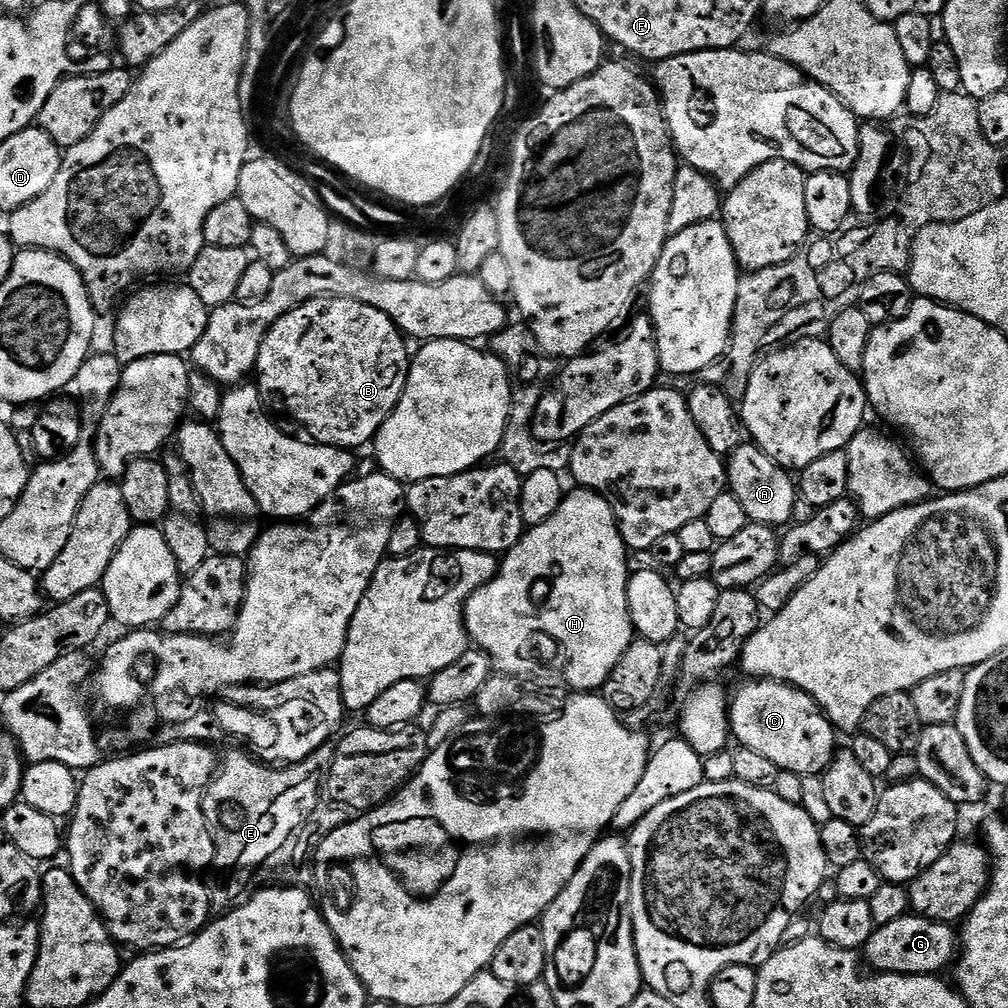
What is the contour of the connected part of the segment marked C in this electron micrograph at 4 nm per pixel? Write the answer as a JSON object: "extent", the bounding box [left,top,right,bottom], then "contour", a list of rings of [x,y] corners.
{"extent":[730,678,838,778],"contour":[[[752,678],[744,683],[748,684],[730,696],[730,732],[735,743],[772,759],[784,774],[803,778],[827,772],[838,751],[838,732],[816,705],[816,699],[778,680]]]}

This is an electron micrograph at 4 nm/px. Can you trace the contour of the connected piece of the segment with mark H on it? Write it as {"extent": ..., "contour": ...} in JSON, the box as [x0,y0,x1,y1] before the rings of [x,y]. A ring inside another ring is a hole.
{"extent":[464,487,634,718],"contour":[[[577,487],[576,492],[569,491],[565,495],[562,506],[558,506],[558,510],[554,510],[554,514],[550,514],[550,518],[546,522],[542,522],[538,526],[528,528],[524,535],[520,537],[518,543],[512,547],[509,552],[503,553],[502,559],[499,561],[496,576],[490,581],[483,584],[472,597],[468,599],[464,607],[464,626],[468,631],[469,641],[479,651],[487,652],[493,661],[508,660],[512,656],[512,652],[528,652],[532,647],[548,648],[551,644],[557,644],[560,647],[560,660],[564,665],[559,665],[559,680],[555,683],[557,690],[564,696],[561,699],[561,706],[558,715],[562,718],[568,716],[568,708],[571,704],[577,704],[579,700],[583,702],[592,702],[595,695],[592,692],[603,689],[604,684],[610,678],[610,674],[614,670],[614,666],[618,666],[618,662],[622,662],[622,654],[626,654],[628,647],[632,645],[634,639],[634,629],[632,627],[632,619],[630,618],[630,610],[628,609],[628,577],[630,575],[630,567],[628,568],[628,560],[626,549],[624,547],[624,539],[620,533],[620,527],[616,525],[616,515],[612,513],[612,507],[606,502],[606,498],[602,498],[597,492],[592,492],[589,488]],[[536,584],[545,584],[548,587],[548,597],[545,598],[544,604],[539,604],[532,597],[532,591],[535,590]]]}

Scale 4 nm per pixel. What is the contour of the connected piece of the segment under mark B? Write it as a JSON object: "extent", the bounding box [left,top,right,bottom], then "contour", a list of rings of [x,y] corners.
{"extent":[254,296,410,450],"contour":[[[323,296],[317,300],[306,302],[290,314],[286,314],[278,322],[274,322],[272,329],[266,334],[262,342],[262,350],[258,350],[258,362],[254,373],[255,383],[260,389],[261,397],[269,398],[273,396],[278,403],[284,404],[284,408],[300,424],[305,424],[308,428],[316,431],[315,443],[328,444],[331,448],[343,448],[345,450],[357,450],[363,444],[371,445],[376,439],[378,430],[390,418],[390,414],[398,406],[398,402],[404,393],[404,387],[408,381],[408,366],[410,363],[410,351],[406,345],[405,337],[389,316],[382,314],[382,310],[374,310],[374,306],[366,306],[366,302],[358,302],[350,298],[334,298],[333,296]]]}

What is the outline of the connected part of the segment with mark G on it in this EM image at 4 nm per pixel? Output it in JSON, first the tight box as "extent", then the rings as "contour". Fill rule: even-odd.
{"extent":[862,914,958,976],"contour":[[[909,914],[898,918],[898,922],[877,928],[870,942],[864,944],[862,956],[872,963],[871,971],[876,974],[893,972],[903,976],[935,976],[957,959],[958,932],[953,925]]]}

